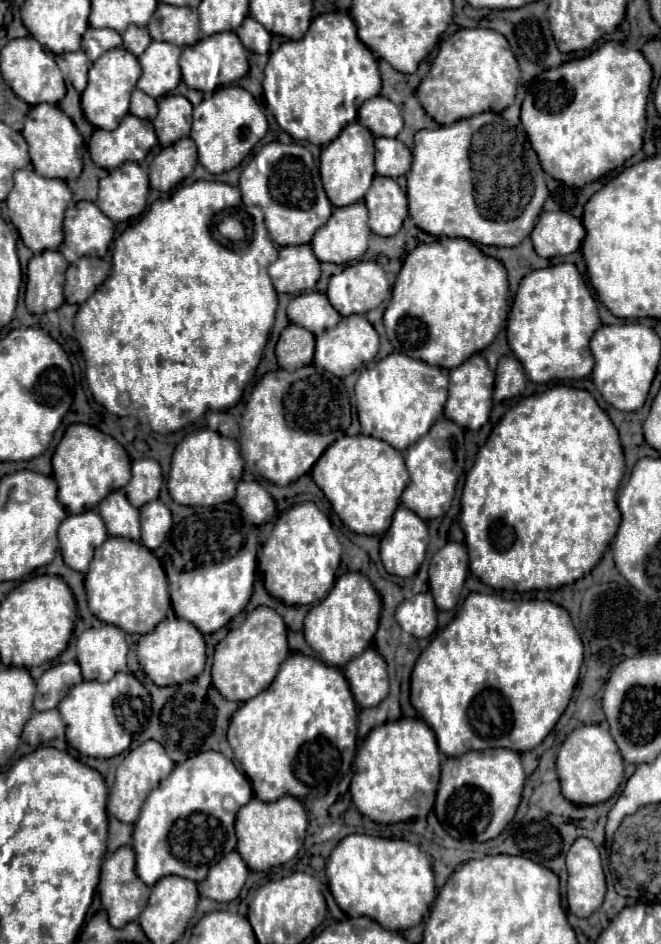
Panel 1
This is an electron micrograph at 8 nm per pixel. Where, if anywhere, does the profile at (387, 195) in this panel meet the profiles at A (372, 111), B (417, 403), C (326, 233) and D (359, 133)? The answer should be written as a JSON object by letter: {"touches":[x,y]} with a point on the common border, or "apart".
{"A":"apart","B":"apart","C":{"touches":[367,216]},"D":{"touches":[368,188]}}

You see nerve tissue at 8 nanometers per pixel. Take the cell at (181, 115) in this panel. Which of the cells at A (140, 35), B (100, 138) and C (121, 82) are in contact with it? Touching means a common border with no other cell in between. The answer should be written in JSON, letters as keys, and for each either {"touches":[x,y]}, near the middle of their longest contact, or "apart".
{"A":"apart","B":{"touches":[155,131]},"C":"apart"}

